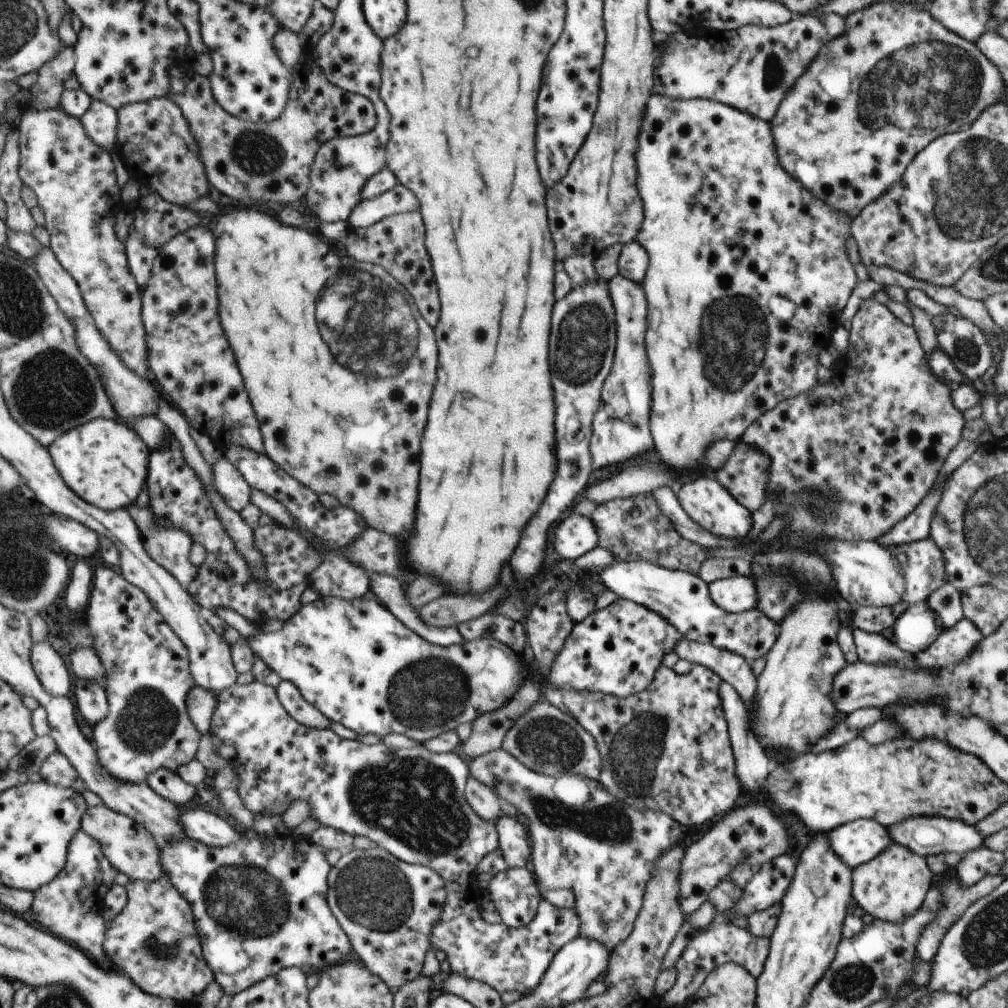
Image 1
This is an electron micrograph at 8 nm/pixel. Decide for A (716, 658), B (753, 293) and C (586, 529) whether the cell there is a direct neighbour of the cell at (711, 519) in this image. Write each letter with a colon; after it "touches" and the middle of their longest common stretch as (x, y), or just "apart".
A: apart
B: touches (689, 479)
C: apart

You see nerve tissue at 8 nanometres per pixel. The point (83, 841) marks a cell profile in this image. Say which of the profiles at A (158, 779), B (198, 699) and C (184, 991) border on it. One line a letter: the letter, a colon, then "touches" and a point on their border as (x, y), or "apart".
A: apart
B: apart
C: touches (105, 939)

